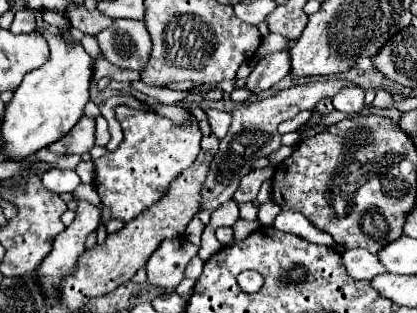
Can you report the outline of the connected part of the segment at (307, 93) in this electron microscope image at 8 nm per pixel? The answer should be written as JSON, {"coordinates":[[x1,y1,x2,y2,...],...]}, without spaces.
{"coordinates":[[319,80,311,84,299,84,287,90,279,90,273,96,267,96,263,100,251,100,245,104,239,104,239,108,233,110,233,122,229,126,227,136,221,140,219,152,211,160,211,170,207,176,207,182,203,186,203,200,201,208,219,208,223,202,231,200,233,192,237,190,243,176,251,172,253,160,257,160,257,154,271,154,281,146,281,134,277,132,279,122,295,118,301,110,313,110,315,104,323,98,333,98,341,88,355,86,355,82,349,80]]}

